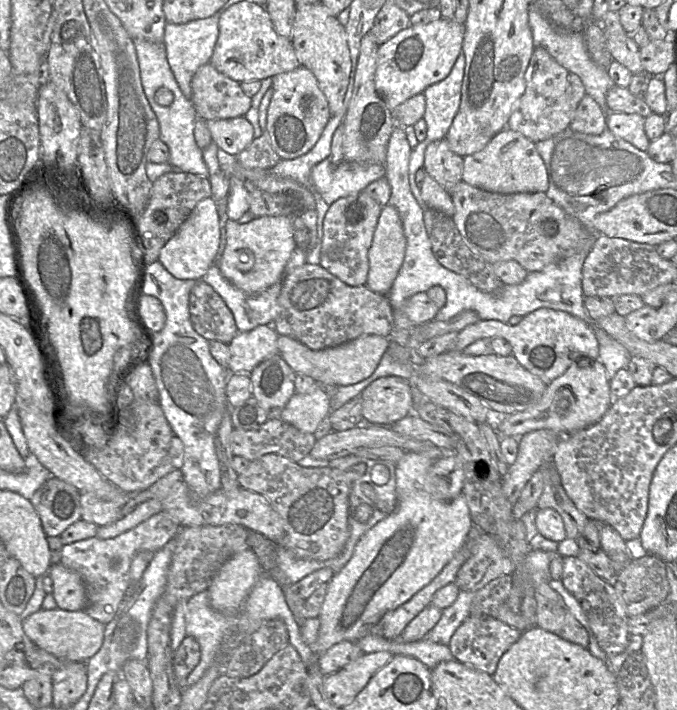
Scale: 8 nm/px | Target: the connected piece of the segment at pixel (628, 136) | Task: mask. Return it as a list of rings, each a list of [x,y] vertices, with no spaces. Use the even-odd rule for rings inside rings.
[[[608,112],[606,114],[606,128],[613,135],[646,152],[650,140],[644,131],[644,121],[645,117],[634,113]]]

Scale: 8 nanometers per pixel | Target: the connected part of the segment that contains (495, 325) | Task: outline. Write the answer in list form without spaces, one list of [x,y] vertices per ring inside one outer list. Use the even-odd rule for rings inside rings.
[[[539,308],[527,314],[514,326],[497,320],[479,320],[458,332],[454,351],[462,352],[476,340],[495,337],[509,342],[517,361],[547,385],[562,376],[573,364],[578,364],[580,358],[593,361],[599,356],[598,340],[591,325],[567,312],[549,308]]]

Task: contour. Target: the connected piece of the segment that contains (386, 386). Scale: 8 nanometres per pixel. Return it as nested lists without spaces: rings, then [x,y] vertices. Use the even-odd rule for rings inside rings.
[[[381,377],[361,392],[362,417],[368,425],[391,426],[415,413],[415,401],[408,380]]]

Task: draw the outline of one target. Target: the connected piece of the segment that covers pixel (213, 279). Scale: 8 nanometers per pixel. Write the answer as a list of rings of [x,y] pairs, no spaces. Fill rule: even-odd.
[[[213,264],[202,281],[209,284],[231,310],[239,332],[253,330],[260,325],[272,325],[277,311],[282,281],[258,293],[247,293],[234,286]]]

